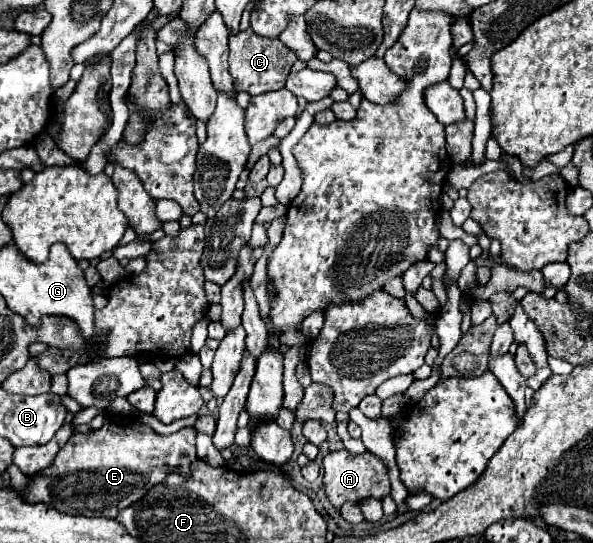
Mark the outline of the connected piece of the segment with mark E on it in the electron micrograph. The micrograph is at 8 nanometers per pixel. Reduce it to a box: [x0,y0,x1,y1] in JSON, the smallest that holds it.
[18,413,196,519]

